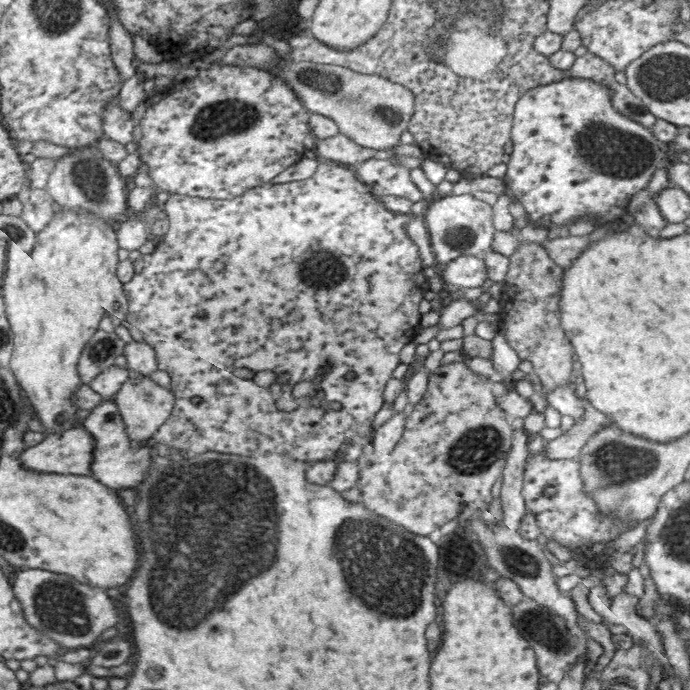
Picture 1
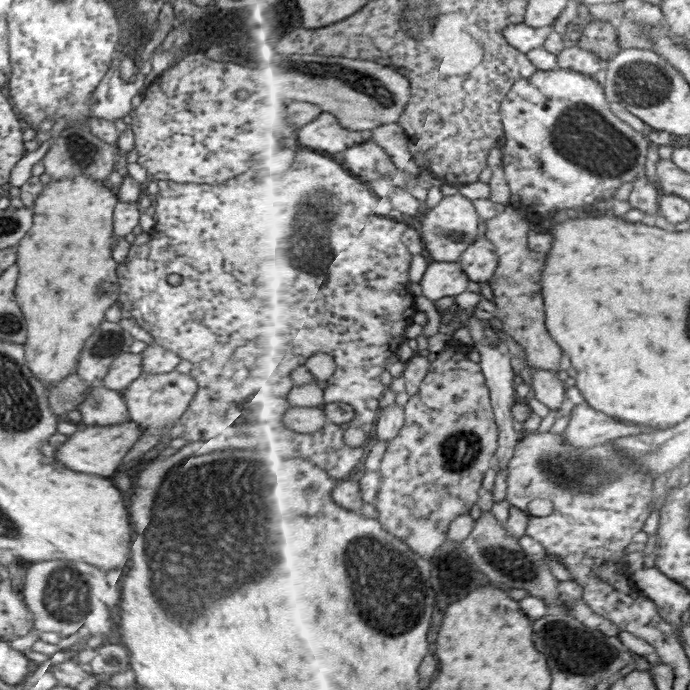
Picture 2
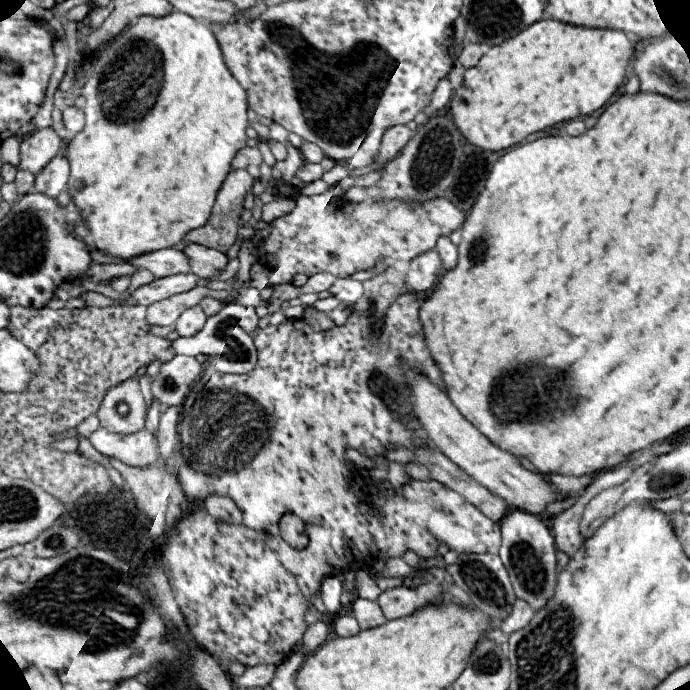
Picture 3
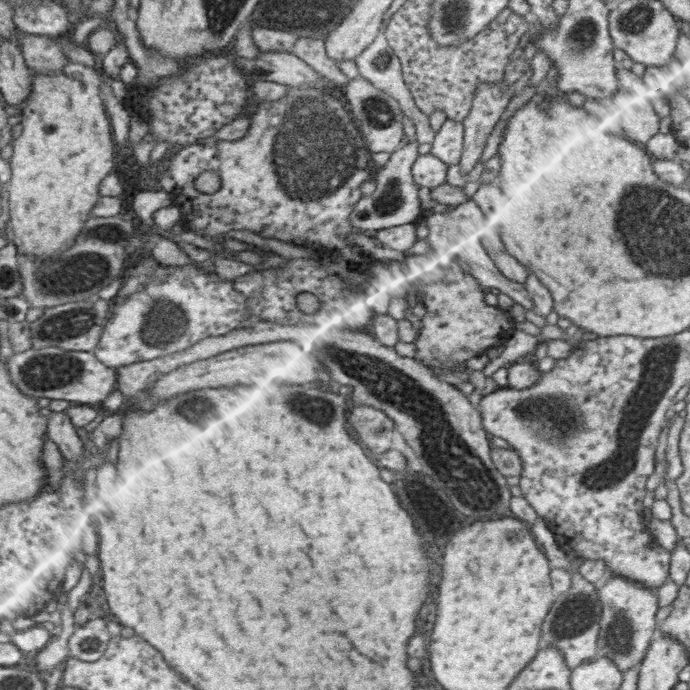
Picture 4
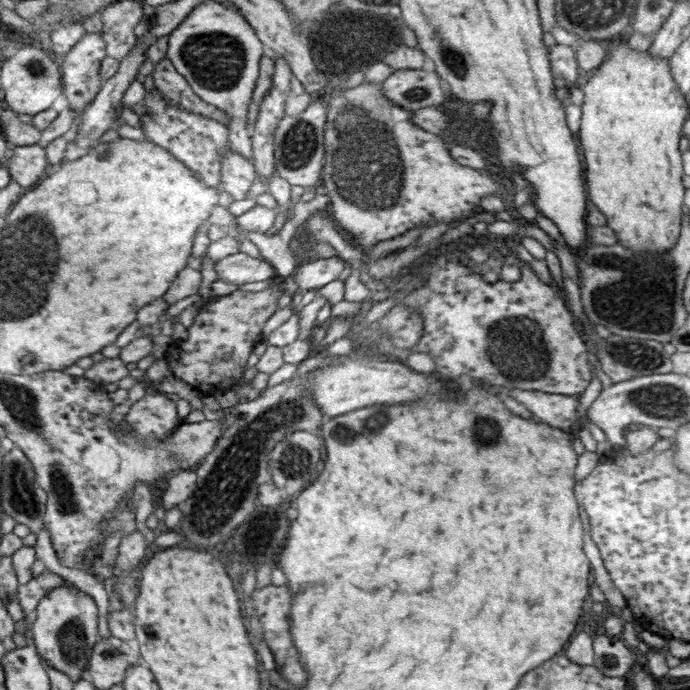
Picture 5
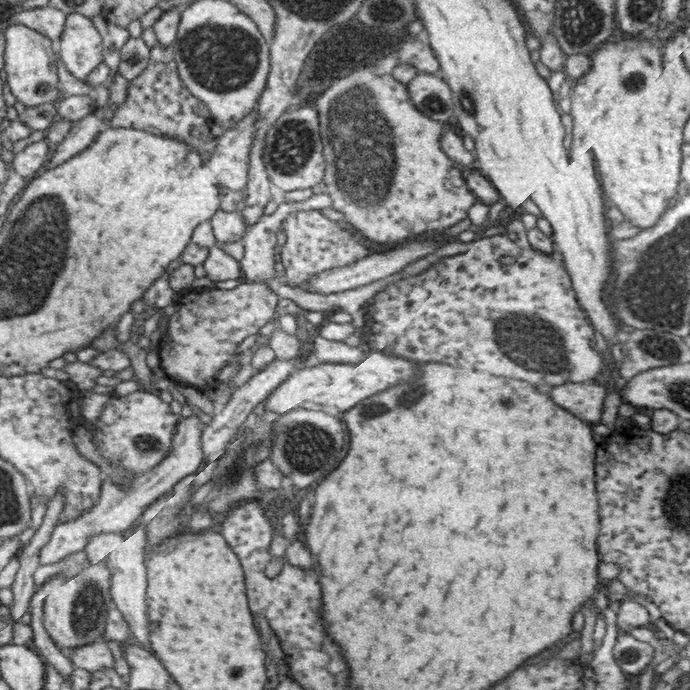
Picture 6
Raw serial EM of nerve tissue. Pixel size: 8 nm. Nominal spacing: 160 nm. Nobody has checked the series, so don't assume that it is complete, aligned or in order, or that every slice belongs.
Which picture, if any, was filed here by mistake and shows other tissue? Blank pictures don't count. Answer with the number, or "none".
none

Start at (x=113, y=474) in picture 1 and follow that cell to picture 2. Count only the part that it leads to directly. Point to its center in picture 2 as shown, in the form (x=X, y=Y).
(x=102, y=407)

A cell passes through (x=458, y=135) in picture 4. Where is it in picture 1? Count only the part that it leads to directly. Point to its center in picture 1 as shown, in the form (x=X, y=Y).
(x=460, y=226)

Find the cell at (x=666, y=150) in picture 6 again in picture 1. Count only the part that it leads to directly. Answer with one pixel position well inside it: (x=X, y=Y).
(x=54, y=291)

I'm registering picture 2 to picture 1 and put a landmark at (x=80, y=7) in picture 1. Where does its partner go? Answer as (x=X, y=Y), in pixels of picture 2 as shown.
(x=85, y=0)

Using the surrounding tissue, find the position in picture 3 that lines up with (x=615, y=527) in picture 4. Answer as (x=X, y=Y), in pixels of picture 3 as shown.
(x=410, y=6)

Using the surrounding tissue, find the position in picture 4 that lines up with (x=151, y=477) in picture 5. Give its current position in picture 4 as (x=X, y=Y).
(x=531, y=442)

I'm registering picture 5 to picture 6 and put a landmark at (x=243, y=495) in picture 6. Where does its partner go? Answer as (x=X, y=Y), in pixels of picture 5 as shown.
(x=230, y=507)

